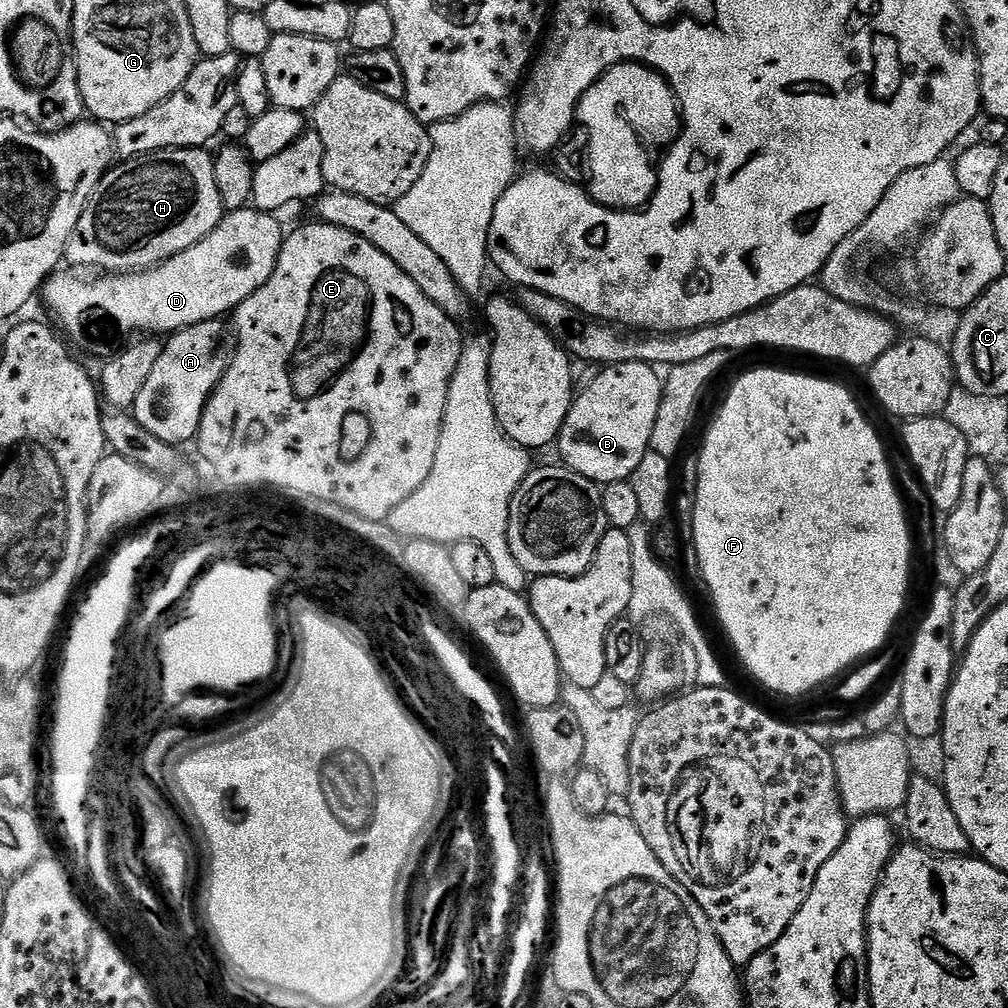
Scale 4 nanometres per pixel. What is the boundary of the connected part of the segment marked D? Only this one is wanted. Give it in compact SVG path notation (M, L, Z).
M255 206L228 212L220 225L206 234L206 238L202 238L202 242L190 246L190 250L182 250L182 254L174 254L174 258L162 262L157 268L147 268L145 272L81 274L76 270L57 270L45 280L42 300L44 296L45 306L56 315L57 322L64 327L63 335L73 345L76 343L101 358L107 357L137 334L171 334L198 322L219 320L235 313L236 308L246 302L246 298L250 298L250 294L270 282L270 274L274 274L274 266L278 262L286 235L285 229L280 229L276 219L273 213L259 212Z

